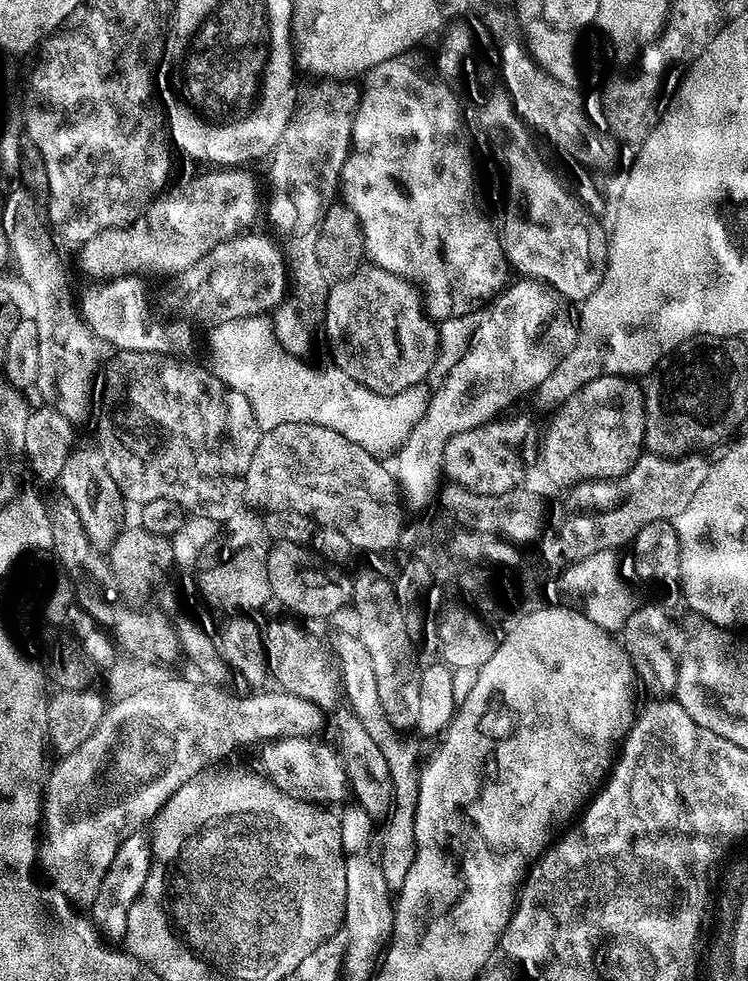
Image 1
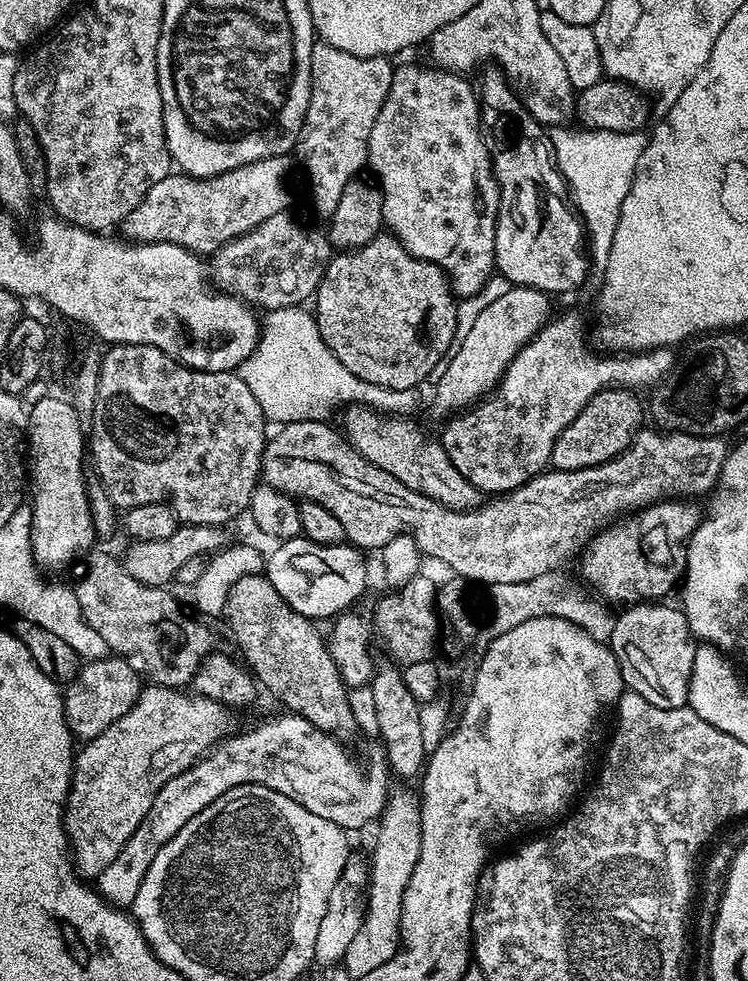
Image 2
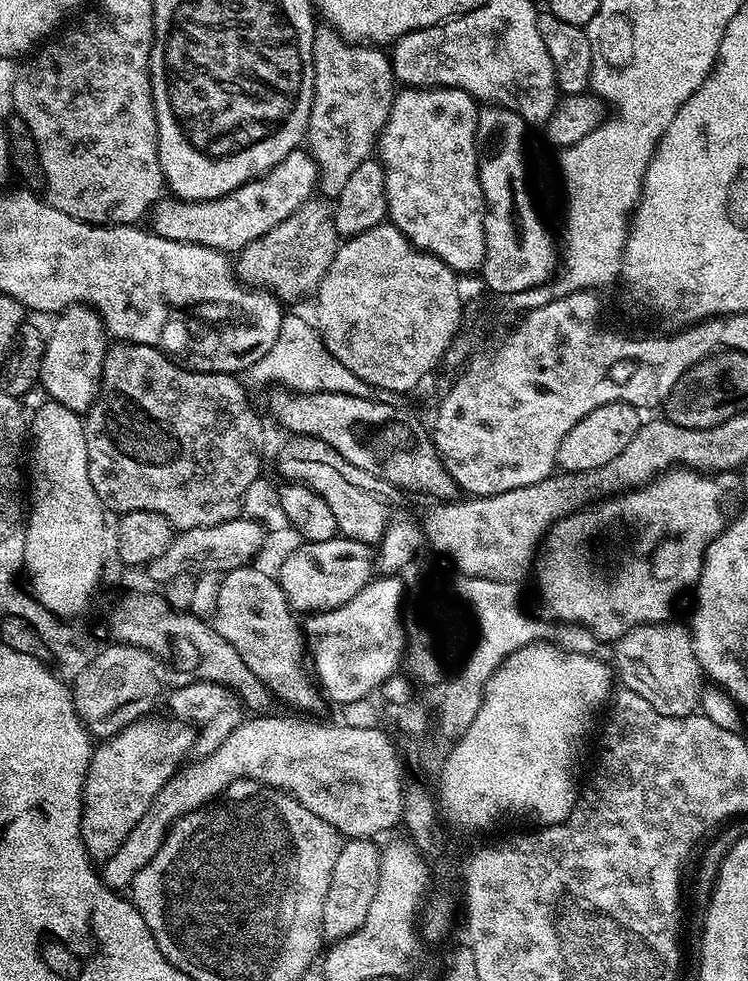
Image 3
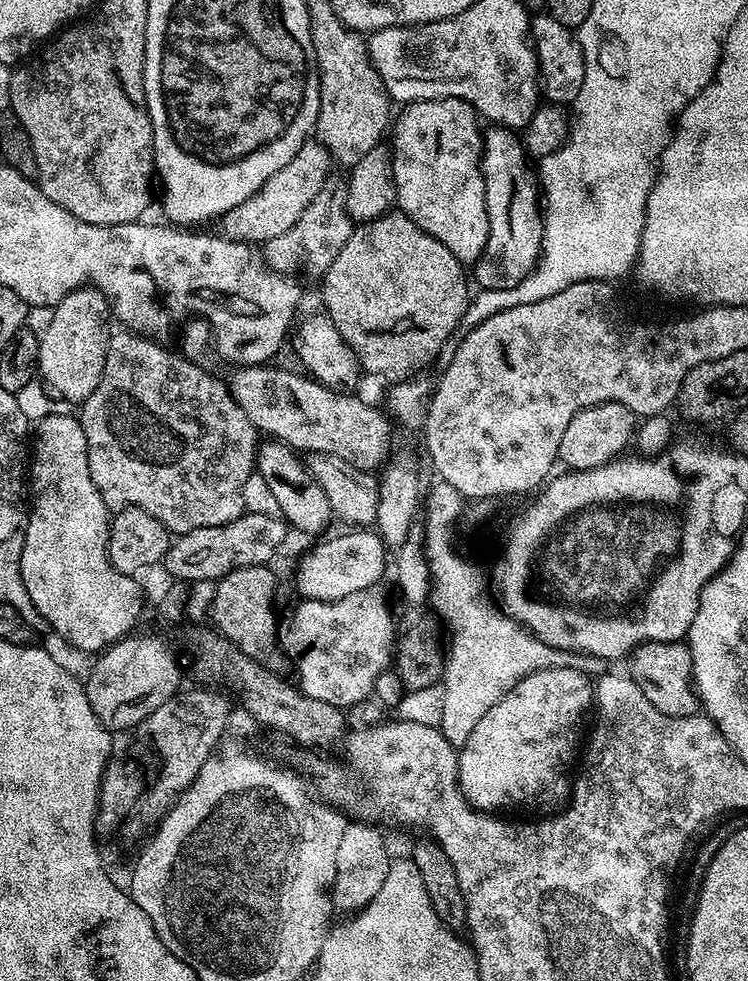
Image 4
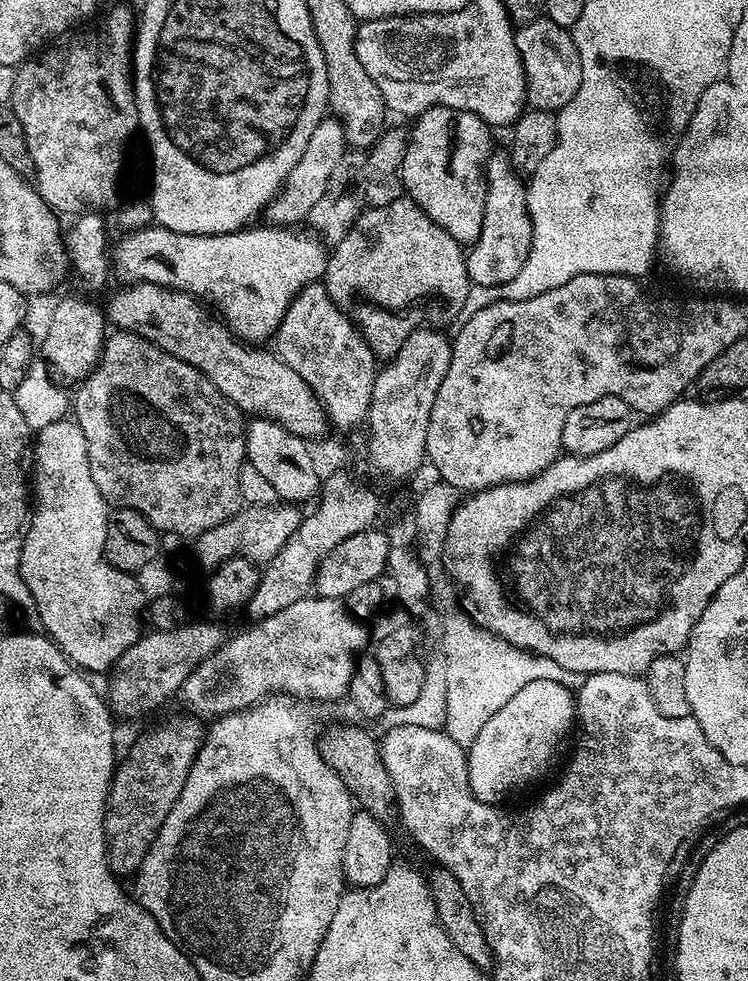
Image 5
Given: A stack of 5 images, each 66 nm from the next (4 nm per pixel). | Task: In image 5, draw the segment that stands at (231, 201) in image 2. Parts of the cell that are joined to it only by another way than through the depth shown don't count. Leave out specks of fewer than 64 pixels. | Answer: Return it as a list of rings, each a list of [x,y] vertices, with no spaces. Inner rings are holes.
[[[325,118],[314,126],[314,134],[310,134],[310,142],[306,145],[306,154],[290,170],[284,180],[284,186],[279,194],[268,203],[266,209],[267,223],[272,226],[300,226],[305,223],[314,210],[314,205],[326,194],[326,186],[330,186],[330,174],[341,168],[340,163],[346,149],[349,147],[348,139],[344,133],[344,125],[335,118]]]

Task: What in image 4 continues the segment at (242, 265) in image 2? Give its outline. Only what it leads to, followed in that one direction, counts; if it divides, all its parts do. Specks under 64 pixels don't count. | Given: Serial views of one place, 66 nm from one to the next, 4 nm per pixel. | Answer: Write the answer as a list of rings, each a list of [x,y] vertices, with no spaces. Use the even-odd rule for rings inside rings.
[[[329,175],[324,188],[318,190],[314,202],[310,202],[310,206],[302,210],[302,218],[298,218],[298,222],[290,226],[286,234],[278,234],[278,238],[264,241],[262,255],[269,268],[292,270],[295,264],[301,264],[306,275],[316,278],[323,278],[326,270],[330,270],[330,262],[338,258],[342,246],[346,246],[346,238],[350,238],[354,227],[354,222],[346,210],[347,179],[343,175],[336,175]]]

